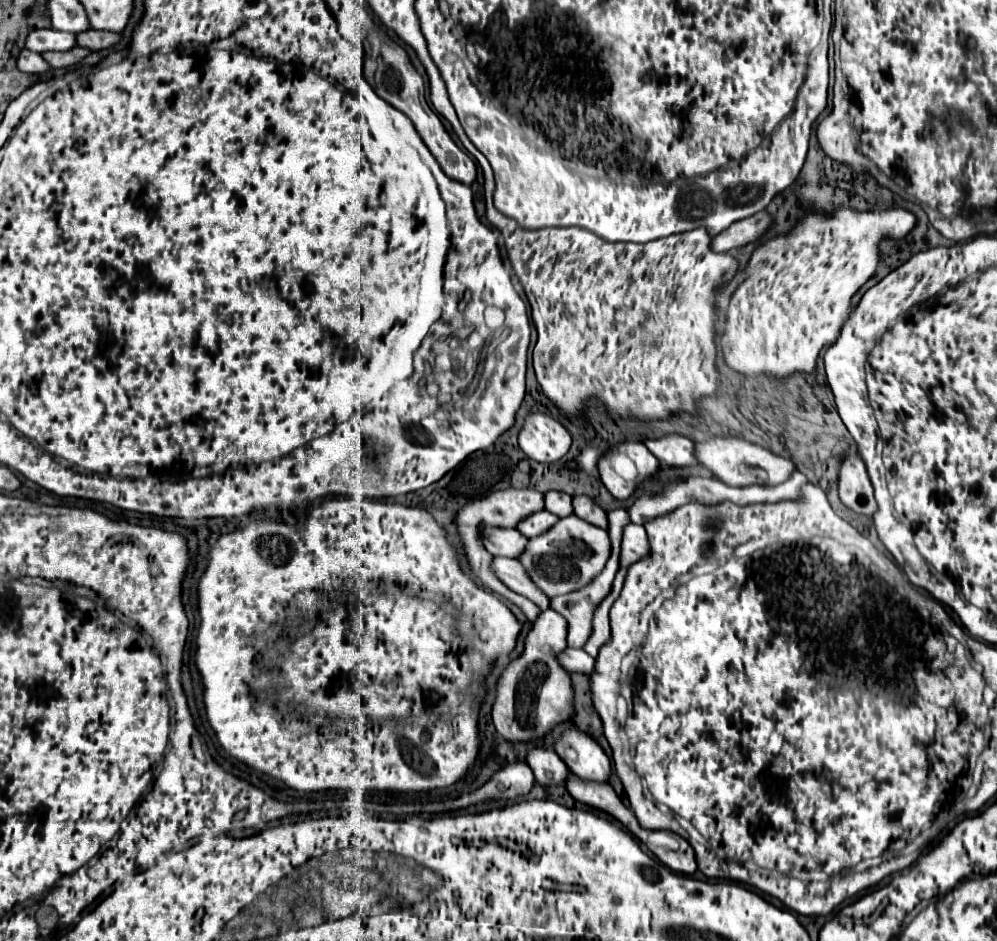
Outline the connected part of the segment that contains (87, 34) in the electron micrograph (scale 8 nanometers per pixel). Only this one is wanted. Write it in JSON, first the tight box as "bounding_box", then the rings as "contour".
{"bounding_box":[76,30,120,50],"contour":[[[84,30],[80,34],[76,34],[76,44],[84,46],[88,50],[104,50],[108,46],[114,46],[120,40],[120,36],[116,32],[108,32],[108,30]]]}

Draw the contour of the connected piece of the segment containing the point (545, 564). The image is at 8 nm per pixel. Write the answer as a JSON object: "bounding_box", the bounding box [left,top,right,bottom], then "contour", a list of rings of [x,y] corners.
{"bounding_box":[518,514,610,598],"contour":[[[570,514],[568,518],[560,518],[556,526],[552,526],[552,530],[546,530],[544,534],[530,538],[518,562],[524,566],[524,570],[528,570],[532,582],[544,594],[554,598],[582,588],[590,578],[594,578],[604,568],[608,554],[610,554],[608,532],[600,530],[598,526],[592,526],[590,522],[584,522],[582,518],[576,518],[576,514]]]}

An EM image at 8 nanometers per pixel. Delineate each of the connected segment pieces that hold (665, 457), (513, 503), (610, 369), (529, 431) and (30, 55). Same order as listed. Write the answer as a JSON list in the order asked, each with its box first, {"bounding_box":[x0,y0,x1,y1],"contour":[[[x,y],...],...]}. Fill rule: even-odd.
[{"bounding_box":[644,434,698,466],"contour":[[[666,434],[662,438],[644,438],[646,448],[668,466],[692,466],[698,464],[694,458],[694,442],[680,434]]]},{"bounding_box":[454,488,544,620],"contour":[[[506,488],[506,490],[490,492],[490,494],[482,496],[482,498],[476,498],[476,500],[472,500],[472,502],[464,504],[464,506],[458,510],[456,518],[454,518],[454,524],[456,524],[456,528],[458,528],[458,534],[460,534],[462,548],[464,548],[464,554],[466,554],[466,558],[468,558],[470,570],[478,576],[478,580],[480,580],[486,588],[490,588],[492,592],[496,592],[496,594],[508,598],[512,604],[516,604],[516,606],[524,612],[524,616],[526,616],[528,620],[534,620],[534,618],[538,616],[540,608],[538,608],[532,600],[528,600],[528,598],[524,598],[524,596],[520,596],[520,594],[508,590],[508,588],[506,588],[504,584],[500,584],[500,580],[490,572],[490,554],[488,554],[486,548],[480,544],[480,528],[482,528],[482,526],[516,528],[516,524],[518,524],[522,518],[526,518],[528,514],[538,512],[538,510],[542,510],[542,508],[544,508],[544,496],[542,496],[540,492],[536,492],[536,490],[532,490],[532,488]]]},{"bounding_box":[486,204,738,420],"contour":[[[486,204],[486,218],[502,232],[512,268],[532,306],[532,320],[538,330],[534,370],[544,394],[556,406],[578,414],[588,398],[598,396],[610,416],[644,420],[668,418],[672,410],[694,410],[696,398],[716,394],[716,286],[726,274],[730,280],[738,264],[728,254],[712,252],[712,238],[704,228],[647,243],[612,243],[578,226],[524,230],[516,220],[500,214],[494,204]],[[649,314],[651,330],[646,328]]]},{"bounding_box":[518,414,572,462],"contour":[[[528,414],[520,434],[518,444],[524,454],[536,462],[556,462],[572,446],[570,432],[548,414]]]},{"bounding_box":[16,48,50,74],"contour":[[[26,48],[20,50],[16,64],[18,64],[18,68],[22,72],[28,72],[28,74],[42,74],[42,72],[46,72],[50,68],[48,62],[40,54],[36,54],[32,50],[26,50]]]}]

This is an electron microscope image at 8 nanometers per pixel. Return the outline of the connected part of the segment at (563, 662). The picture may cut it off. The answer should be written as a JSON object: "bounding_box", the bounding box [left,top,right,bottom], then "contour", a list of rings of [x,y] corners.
{"bounding_box":[556,648,594,674],"contour":[[[566,648],[560,654],[556,654],[560,666],[564,666],[564,670],[568,672],[582,672],[582,674],[590,674],[594,670],[594,658],[590,654],[586,654],[584,650],[576,650],[576,648]]]}

